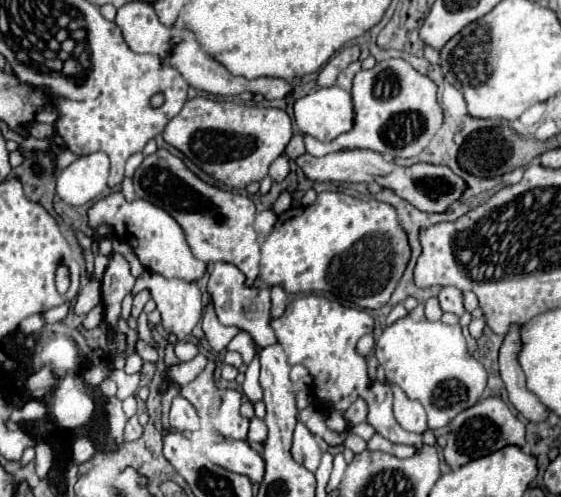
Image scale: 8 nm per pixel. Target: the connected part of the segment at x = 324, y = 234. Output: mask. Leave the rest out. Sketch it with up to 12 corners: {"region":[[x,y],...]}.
{"region":[[322,191],[284,211],[260,281],[388,303],[412,257],[396,209]]}

